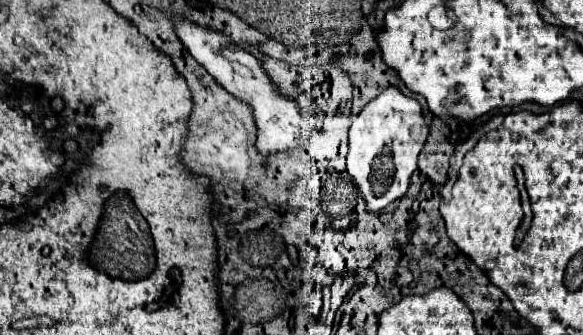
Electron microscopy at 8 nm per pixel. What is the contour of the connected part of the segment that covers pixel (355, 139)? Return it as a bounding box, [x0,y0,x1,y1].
[347,86,429,212]

